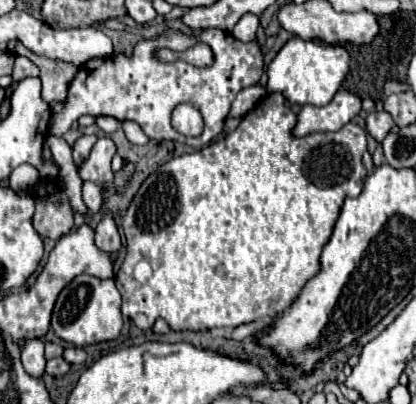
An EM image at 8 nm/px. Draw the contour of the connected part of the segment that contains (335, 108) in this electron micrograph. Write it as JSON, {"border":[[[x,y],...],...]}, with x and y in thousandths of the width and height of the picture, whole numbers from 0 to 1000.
{"border":[[[813,225],[803,245],[784,265],[731,260],[716,280],[716,309],[707,334],[740,334],[755,324],[813,324],[832,304],[841,304],[870,270],[870,250],[861,235],[841,225]]]}

